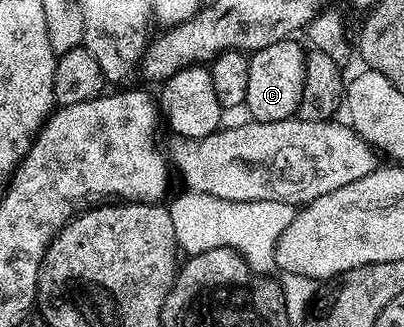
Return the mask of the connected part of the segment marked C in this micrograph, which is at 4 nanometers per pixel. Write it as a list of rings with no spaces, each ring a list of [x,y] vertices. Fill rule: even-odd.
[[[284,38],[248,55],[249,71],[244,109],[249,110],[248,117],[252,121],[278,122],[296,115],[303,96],[306,53],[306,47],[301,47],[297,40]]]

